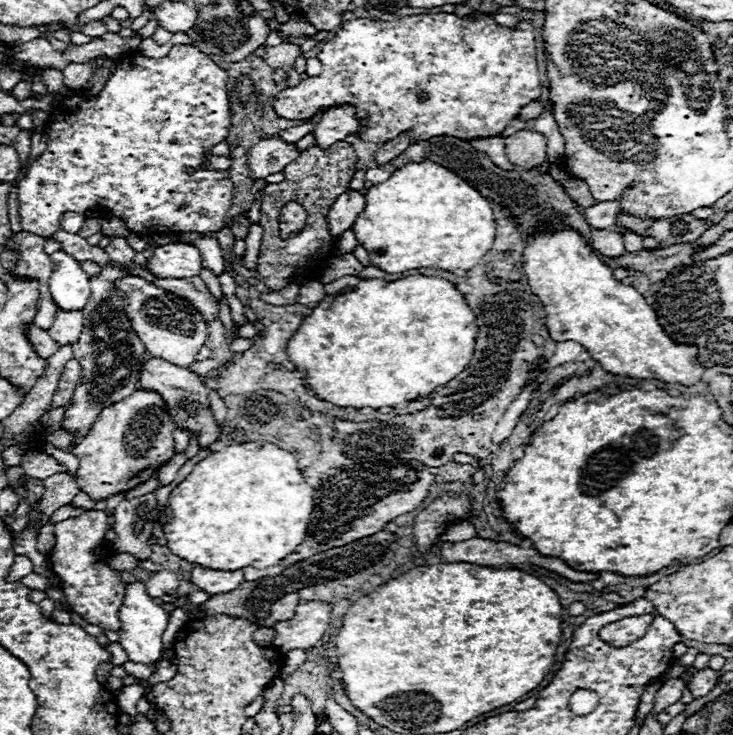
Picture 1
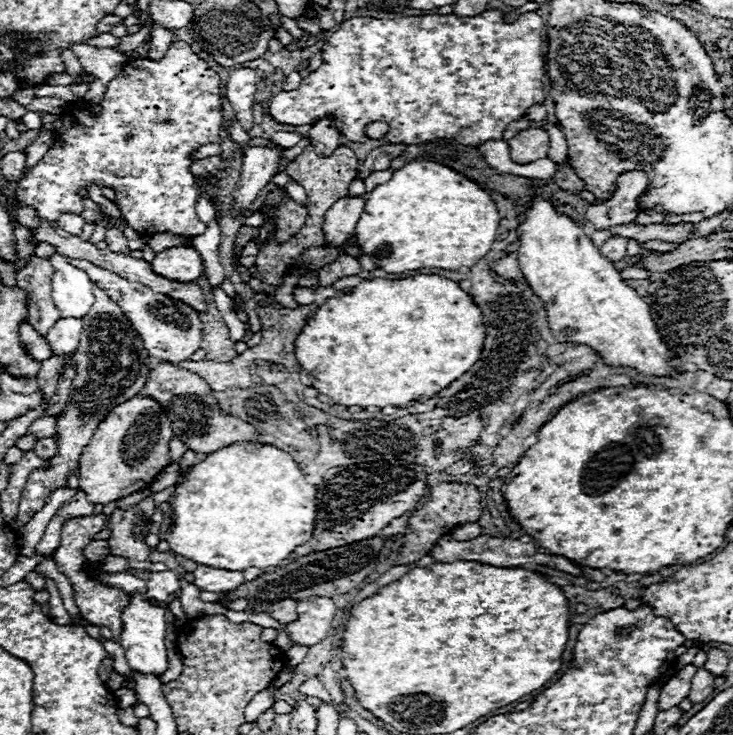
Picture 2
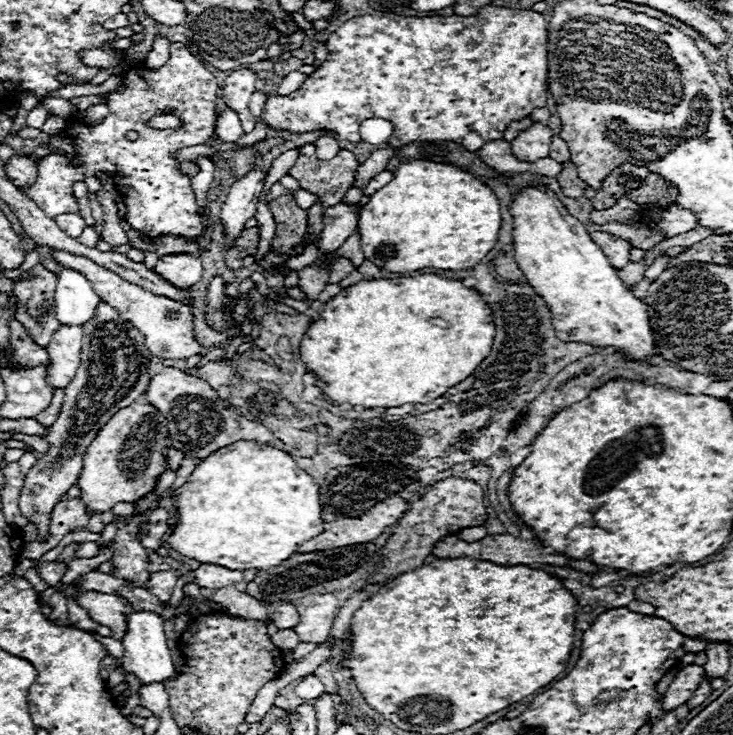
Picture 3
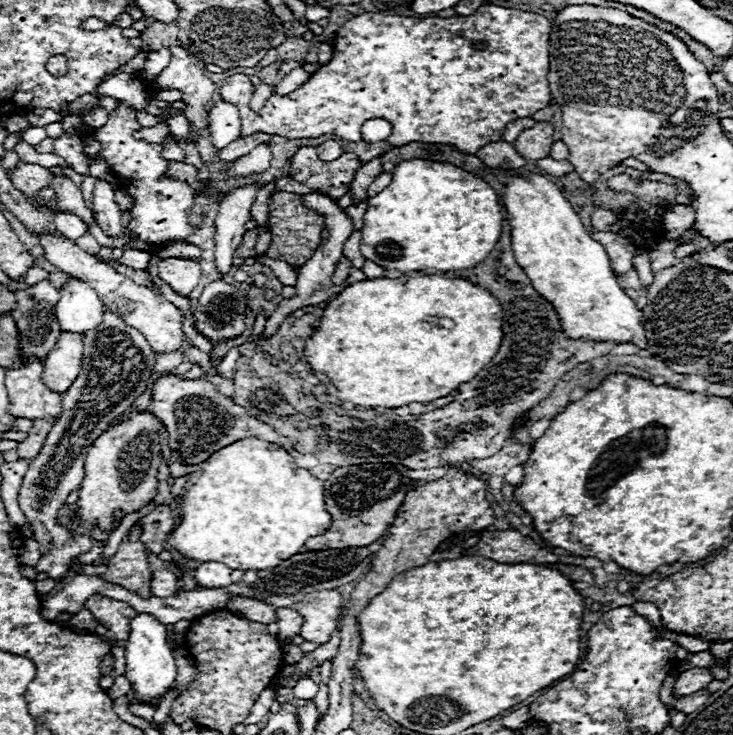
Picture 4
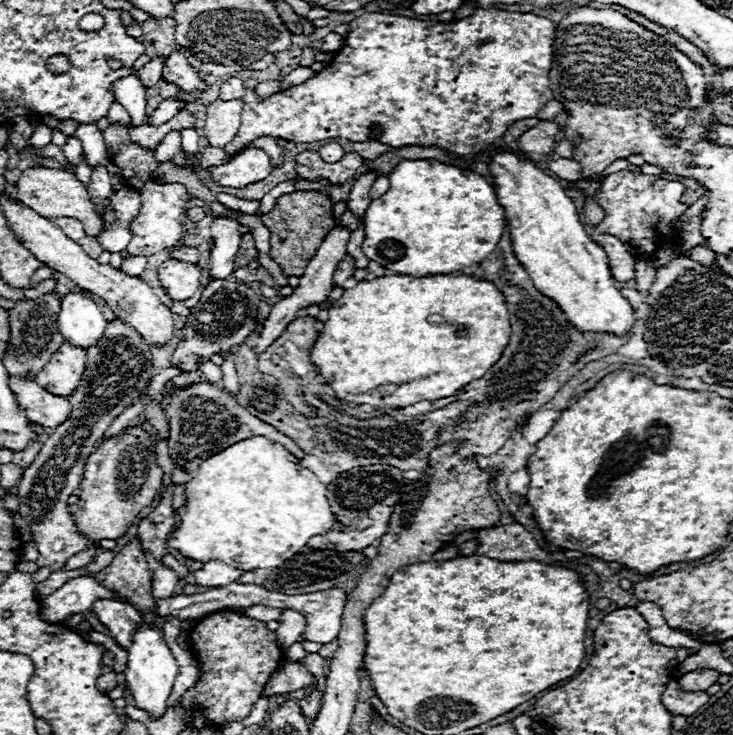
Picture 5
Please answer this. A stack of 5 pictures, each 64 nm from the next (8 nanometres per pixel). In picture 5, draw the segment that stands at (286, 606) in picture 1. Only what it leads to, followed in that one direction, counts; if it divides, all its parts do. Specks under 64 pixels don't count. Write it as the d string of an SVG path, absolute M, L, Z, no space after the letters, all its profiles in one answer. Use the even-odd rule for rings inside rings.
M282 610L280 614L280 628L276 630L278 634L278 644L282 644L282 648L298 642L298 638L302 636L304 632L304 626L306 626L306 618L296 612L296 610Z

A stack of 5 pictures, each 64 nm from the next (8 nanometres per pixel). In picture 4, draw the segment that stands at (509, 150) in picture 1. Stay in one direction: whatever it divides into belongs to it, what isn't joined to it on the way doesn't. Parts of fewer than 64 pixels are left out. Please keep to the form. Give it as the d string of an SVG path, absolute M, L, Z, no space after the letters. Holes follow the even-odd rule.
M536 122L532 128L524 130L516 142L514 150L526 160L540 160L550 154L550 146L554 142L554 128L548 122Z

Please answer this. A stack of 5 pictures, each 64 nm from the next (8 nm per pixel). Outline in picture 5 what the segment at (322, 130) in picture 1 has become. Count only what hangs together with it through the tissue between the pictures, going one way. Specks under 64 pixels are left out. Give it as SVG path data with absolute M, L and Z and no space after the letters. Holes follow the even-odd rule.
M330 142L330 144L322 146L322 148L318 150L318 154L320 154L320 158L326 160L326 162L336 162L336 160L340 160L340 158L344 156L344 150L342 150L340 144Z

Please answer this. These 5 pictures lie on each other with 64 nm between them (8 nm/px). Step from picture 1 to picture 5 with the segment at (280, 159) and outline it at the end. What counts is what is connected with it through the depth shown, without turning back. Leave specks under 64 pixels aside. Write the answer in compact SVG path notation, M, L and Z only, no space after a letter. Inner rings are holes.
M214 218L210 230L214 236L214 248L210 256L212 276L226 278L234 272L234 258L242 240L240 222L232 218Z

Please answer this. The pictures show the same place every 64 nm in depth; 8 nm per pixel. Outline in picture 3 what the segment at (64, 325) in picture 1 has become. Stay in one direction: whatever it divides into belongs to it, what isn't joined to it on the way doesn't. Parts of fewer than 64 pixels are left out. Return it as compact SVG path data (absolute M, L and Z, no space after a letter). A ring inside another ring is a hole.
M60 326L48 344L50 372L46 382L52 388L66 388L74 378L80 366L80 348L82 348L82 326Z

